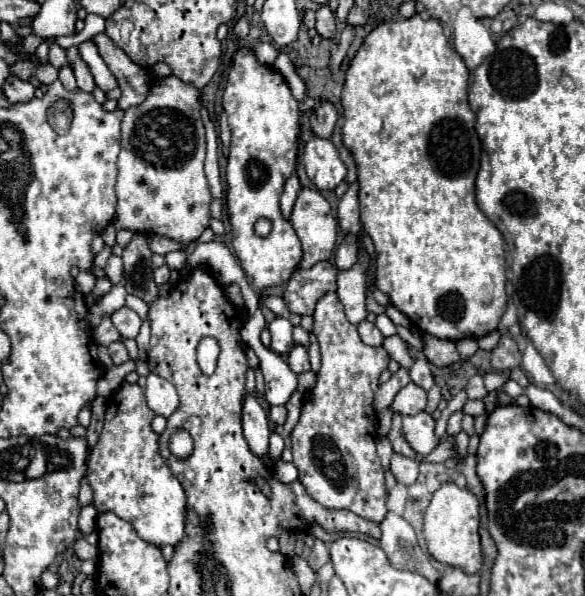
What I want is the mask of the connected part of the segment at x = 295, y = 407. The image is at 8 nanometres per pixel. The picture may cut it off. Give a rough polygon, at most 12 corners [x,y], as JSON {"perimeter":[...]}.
{"perimeter":[[303,394],[289,398],[285,404],[287,420],[283,424],[285,436],[289,436],[297,424]]}

